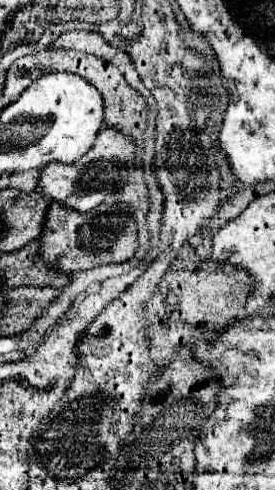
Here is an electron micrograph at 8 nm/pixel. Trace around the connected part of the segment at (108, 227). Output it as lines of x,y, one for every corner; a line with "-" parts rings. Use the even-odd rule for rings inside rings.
101,203
87,213
75,213
75,209
63,209
63,205
51,205
47,211
45,229
41,233
41,255
63,273
75,273
93,269
105,263
121,263
135,257
139,249
137,219
127,213
127,207
113,203

